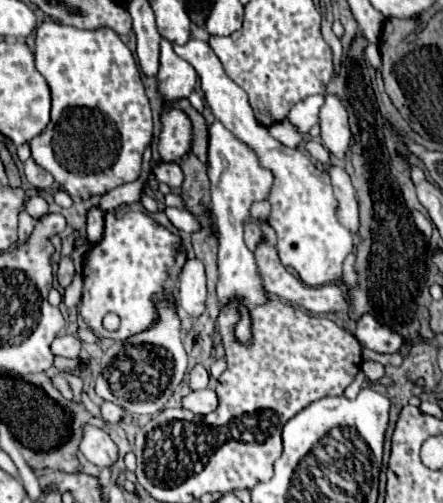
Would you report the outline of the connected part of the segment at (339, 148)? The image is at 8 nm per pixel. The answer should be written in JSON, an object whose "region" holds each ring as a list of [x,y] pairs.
{"region":[[[326,93],[326,101],[320,109],[320,129],[322,129],[322,143],[324,147],[338,159],[344,157],[352,139],[348,127],[348,113],[342,101],[334,93]]]}

